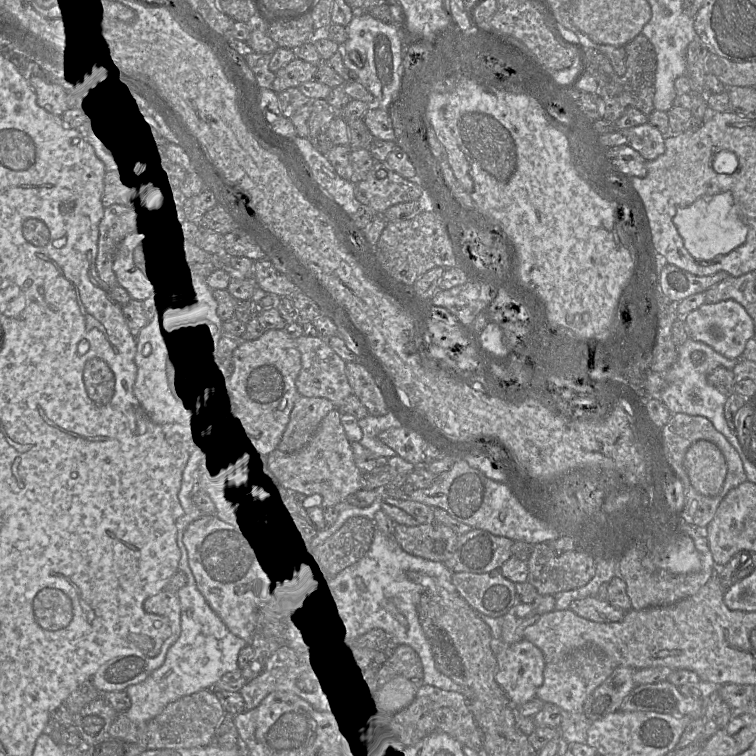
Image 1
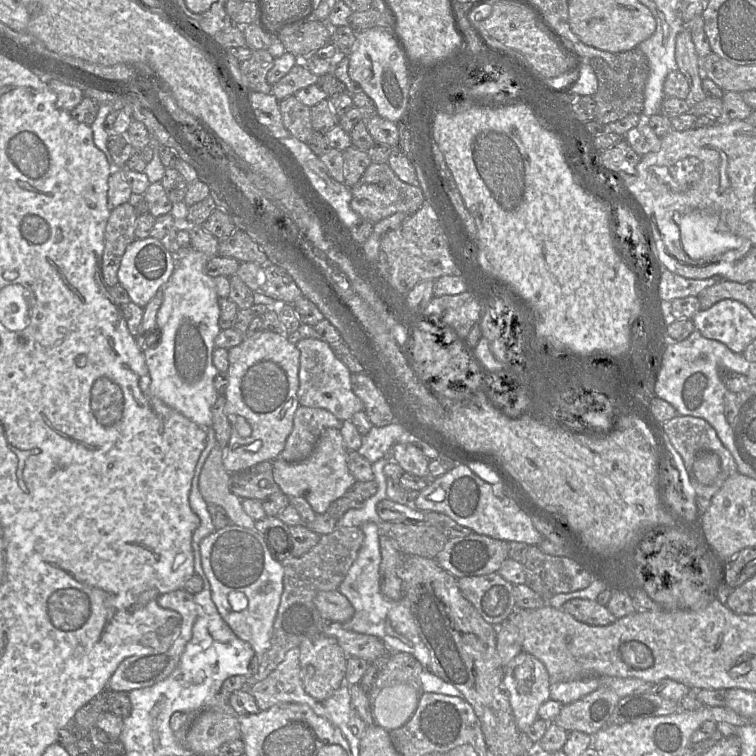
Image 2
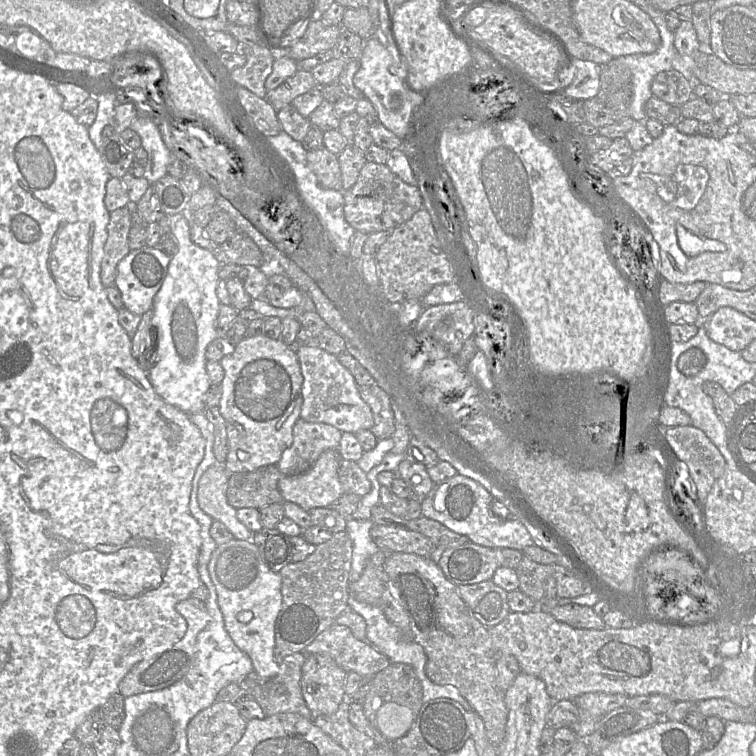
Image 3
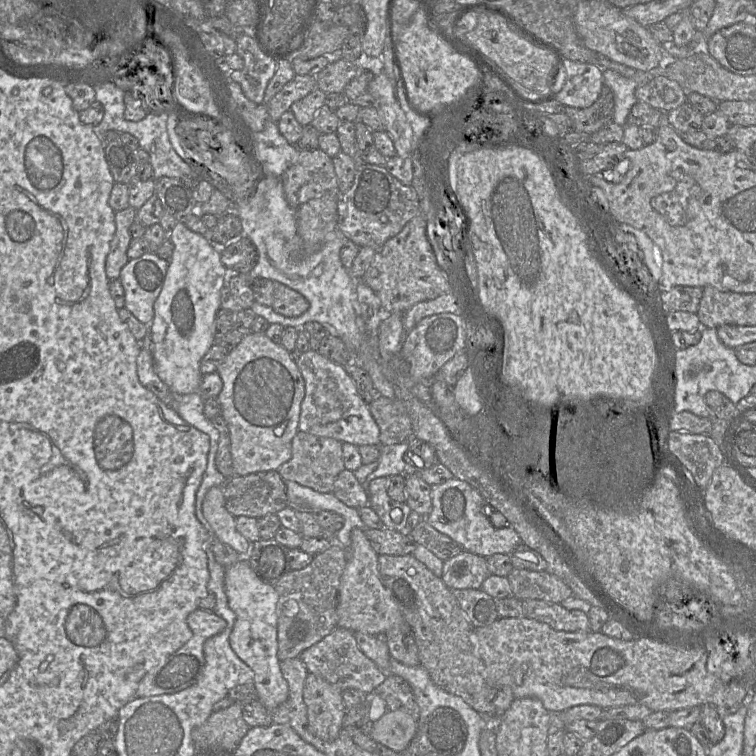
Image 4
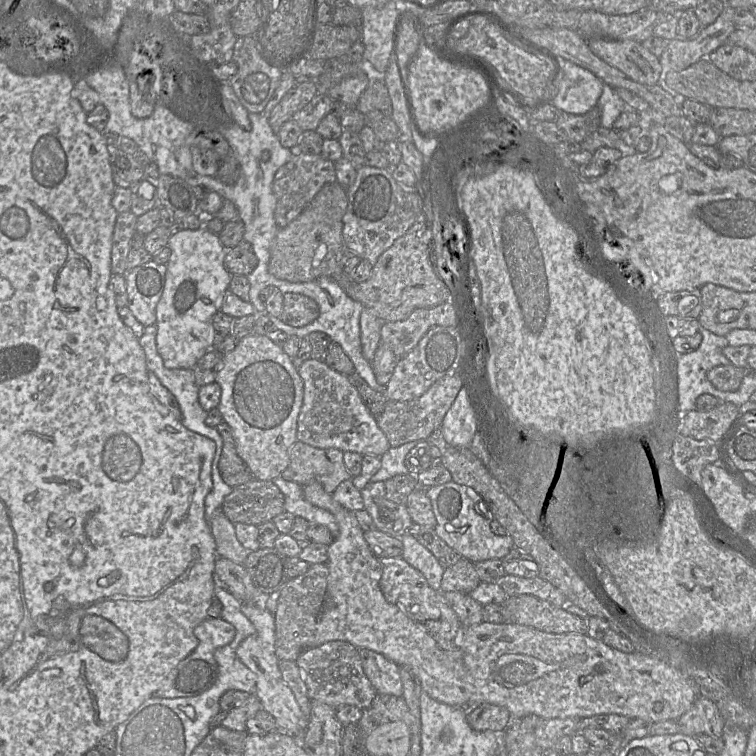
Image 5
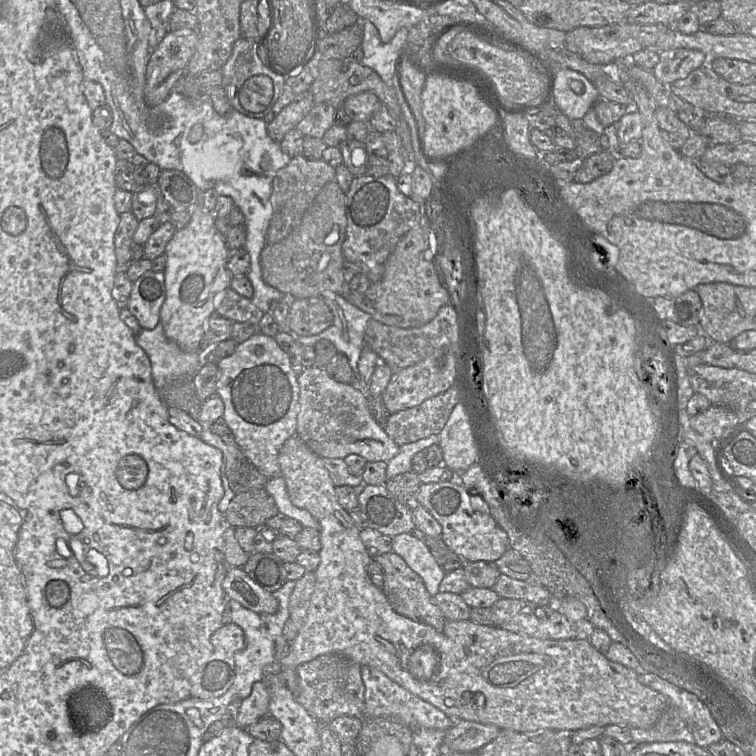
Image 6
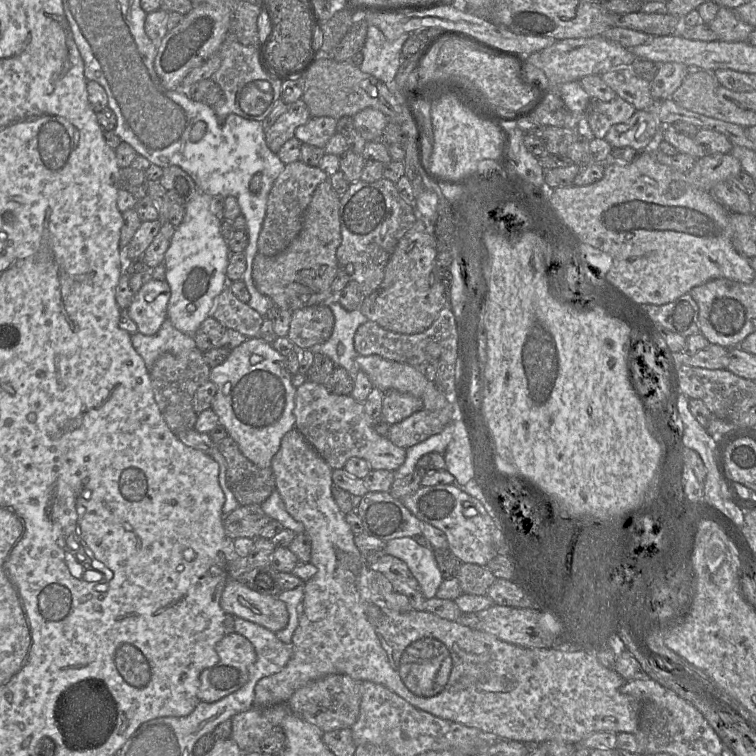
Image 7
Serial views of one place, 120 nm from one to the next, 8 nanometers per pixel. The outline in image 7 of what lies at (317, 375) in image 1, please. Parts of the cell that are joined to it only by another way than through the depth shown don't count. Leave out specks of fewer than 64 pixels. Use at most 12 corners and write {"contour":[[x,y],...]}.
{"contour":[[306,380],[295,428],[332,470],[352,457],[392,472],[406,449],[364,403]]}

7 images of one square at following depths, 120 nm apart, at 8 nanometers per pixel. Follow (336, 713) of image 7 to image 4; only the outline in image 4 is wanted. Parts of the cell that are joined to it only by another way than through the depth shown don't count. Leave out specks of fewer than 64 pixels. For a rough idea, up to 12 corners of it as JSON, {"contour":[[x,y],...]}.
{"contour":[[337,627],[299,657],[308,673],[366,695],[388,675]]}

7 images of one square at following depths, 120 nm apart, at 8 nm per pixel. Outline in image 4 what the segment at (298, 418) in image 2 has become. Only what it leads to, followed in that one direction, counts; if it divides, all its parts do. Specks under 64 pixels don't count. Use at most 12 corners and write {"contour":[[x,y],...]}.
{"contour":[[298,431],[284,481],[331,493],[342,442]]}

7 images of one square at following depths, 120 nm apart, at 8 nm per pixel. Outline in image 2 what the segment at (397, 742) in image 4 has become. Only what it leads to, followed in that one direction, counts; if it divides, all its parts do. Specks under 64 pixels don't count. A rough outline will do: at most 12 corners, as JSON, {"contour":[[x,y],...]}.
{"contour":[[407,684],[382,689],[372,703],[387,731],[413,716],[419,693]]}

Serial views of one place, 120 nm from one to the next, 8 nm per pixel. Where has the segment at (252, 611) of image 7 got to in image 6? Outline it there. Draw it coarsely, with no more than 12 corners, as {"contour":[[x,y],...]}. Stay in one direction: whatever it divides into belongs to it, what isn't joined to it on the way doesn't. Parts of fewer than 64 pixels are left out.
{"contour":[[228,568],[222,588],[259,615],[278,611],[278,600],[242,568]]}

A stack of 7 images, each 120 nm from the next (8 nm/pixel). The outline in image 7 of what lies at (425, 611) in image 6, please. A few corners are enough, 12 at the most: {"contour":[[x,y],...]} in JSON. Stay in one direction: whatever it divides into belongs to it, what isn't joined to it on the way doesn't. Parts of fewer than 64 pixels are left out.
{"contour":[[386,554],[369,568],[381,572],[410,607],[424,610],[420,585],[405,562]]}

